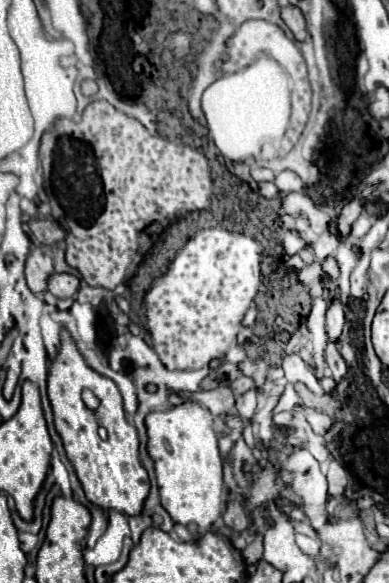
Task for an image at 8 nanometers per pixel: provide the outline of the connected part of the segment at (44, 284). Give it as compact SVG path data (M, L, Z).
M34 248L26 260L26 282L34 294L40 294L48 288L48 278L54 274L52 258L44 248Z

